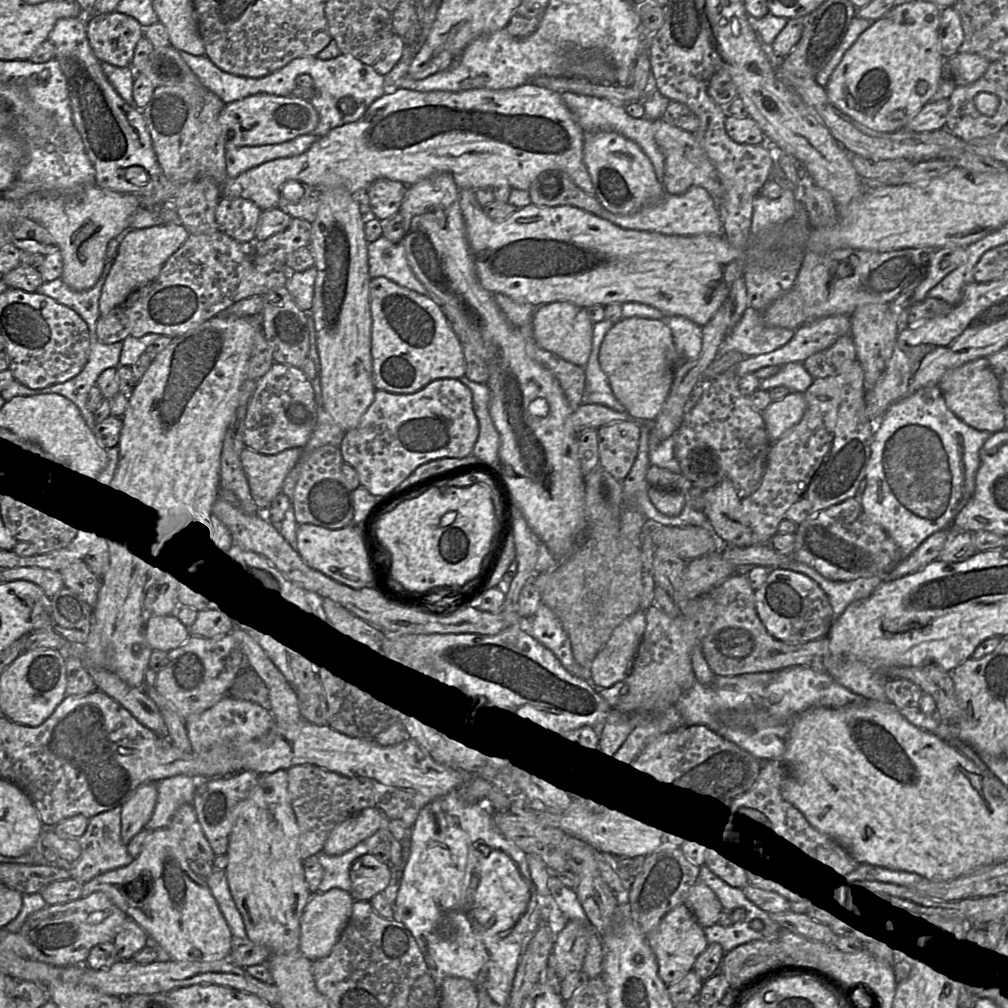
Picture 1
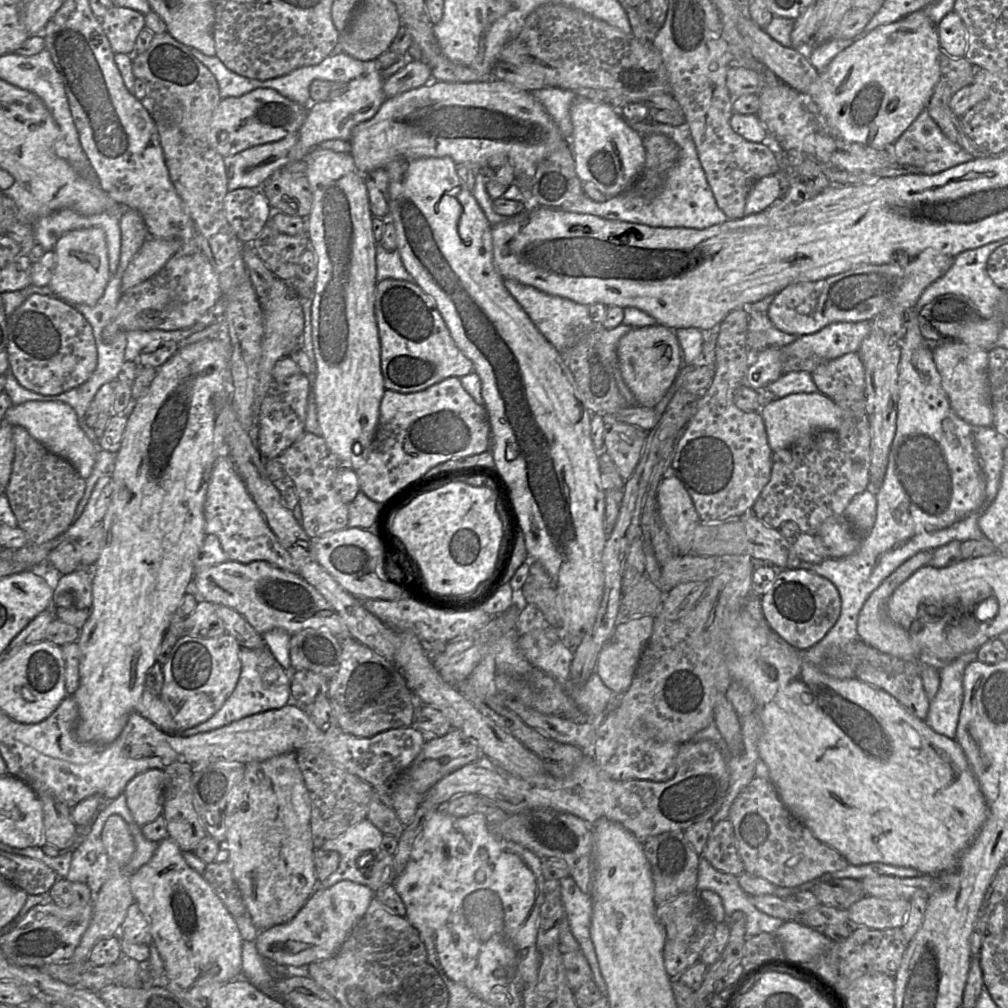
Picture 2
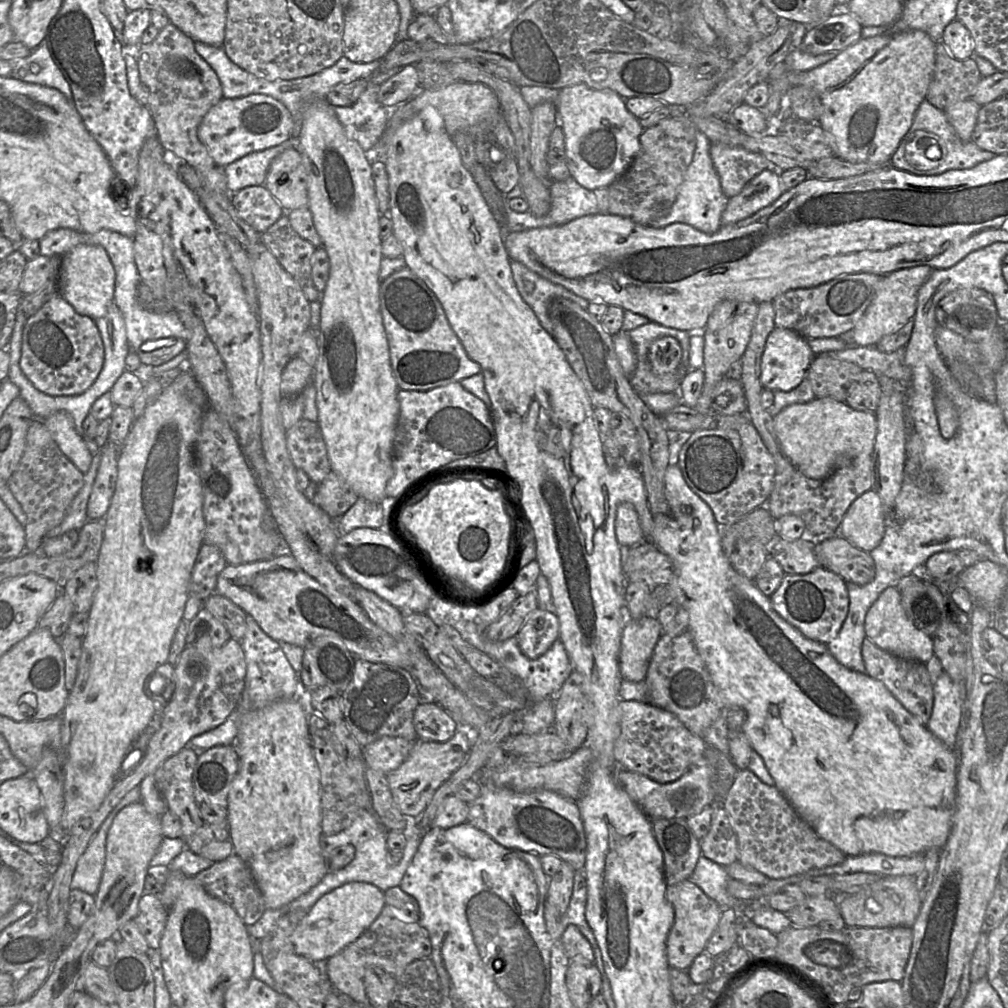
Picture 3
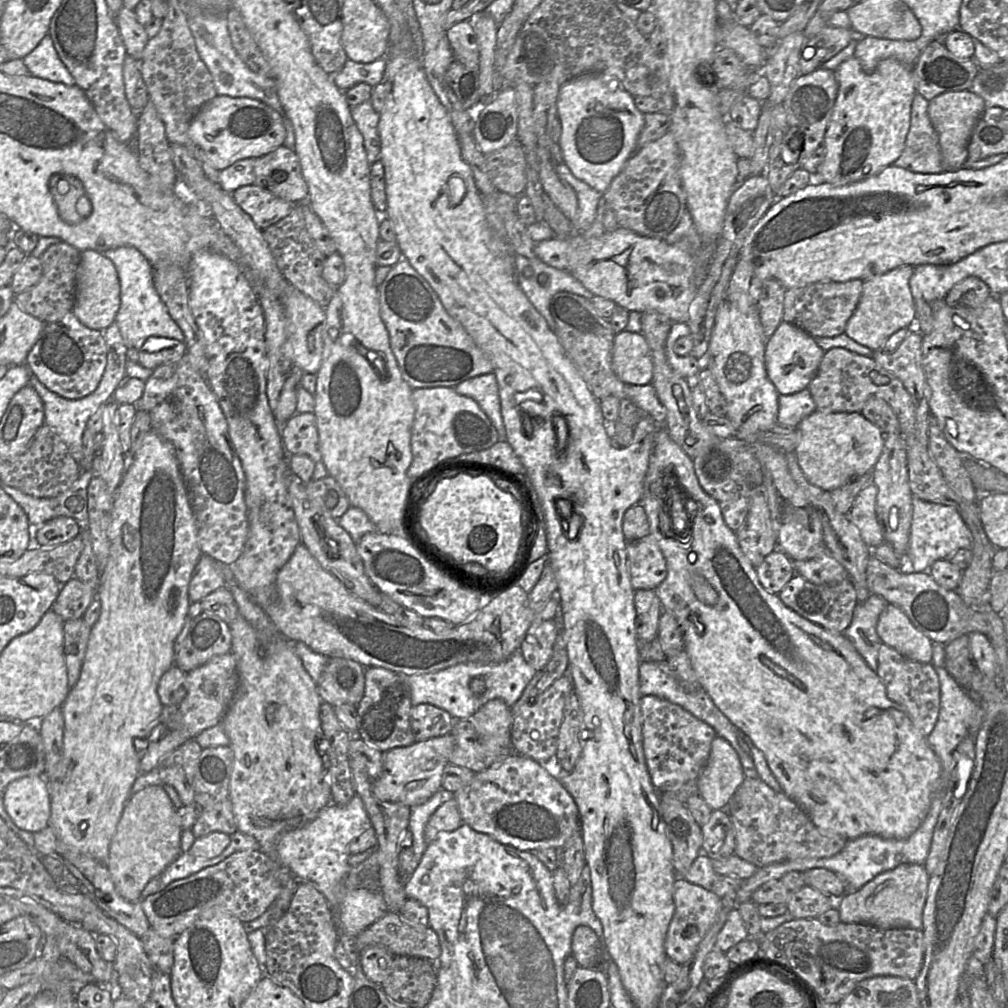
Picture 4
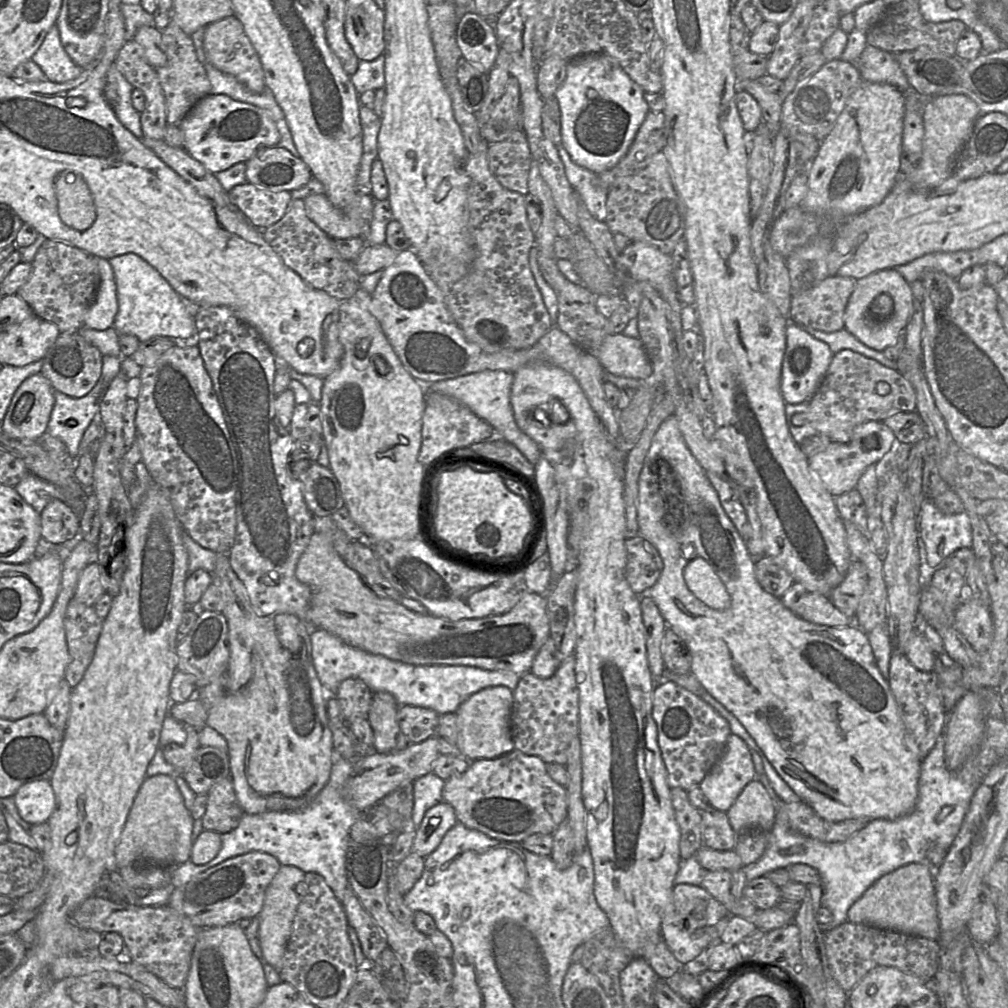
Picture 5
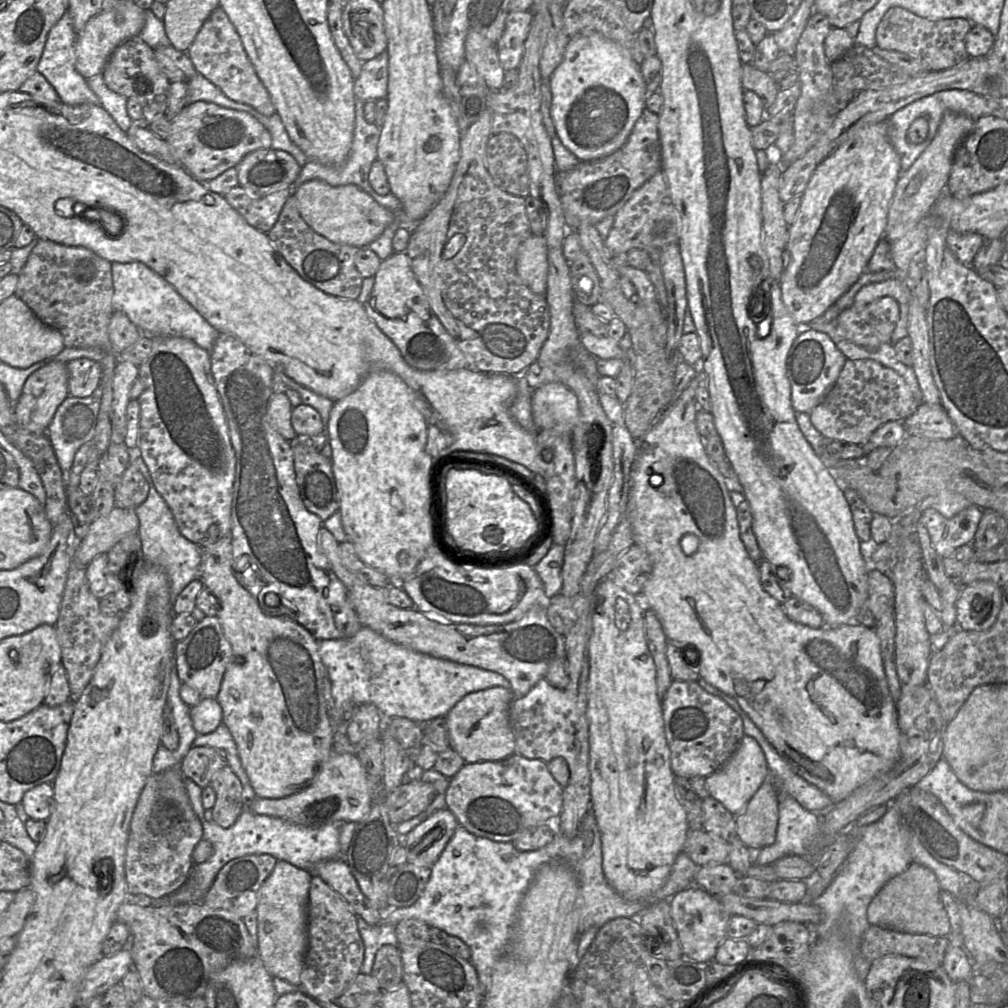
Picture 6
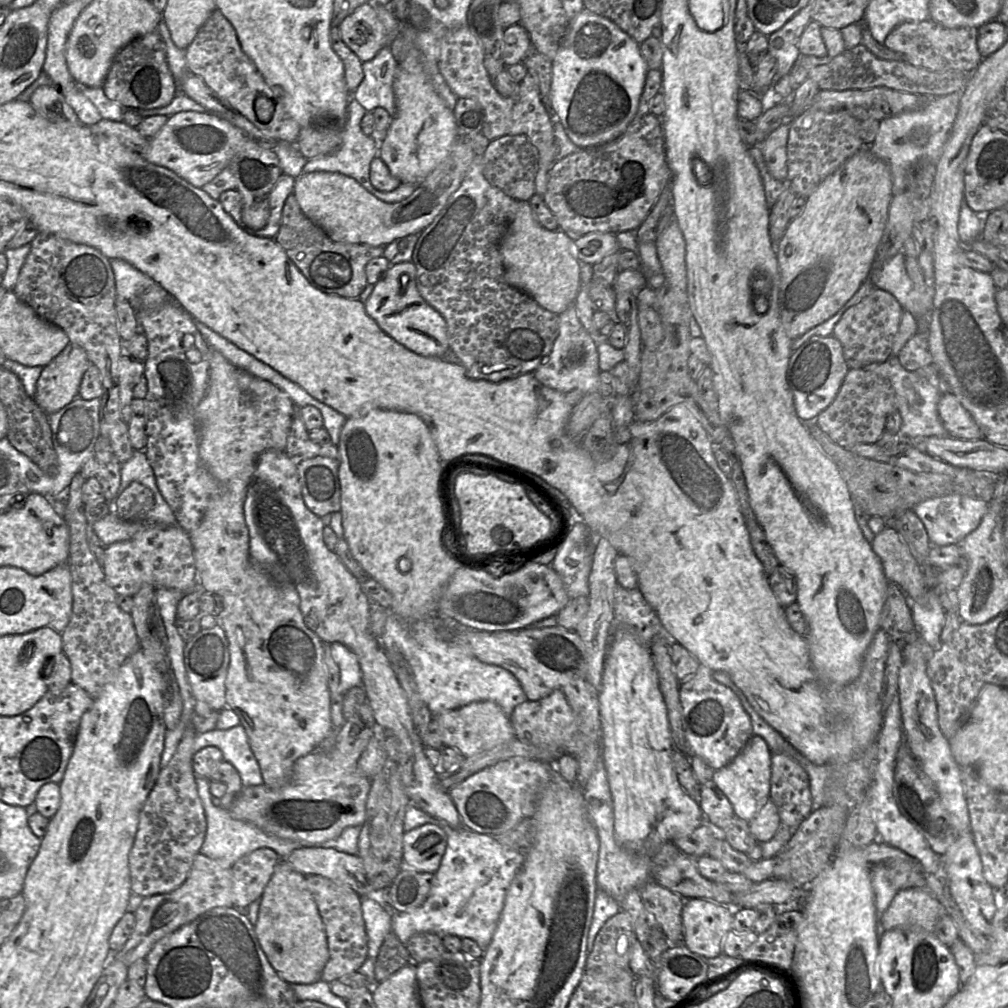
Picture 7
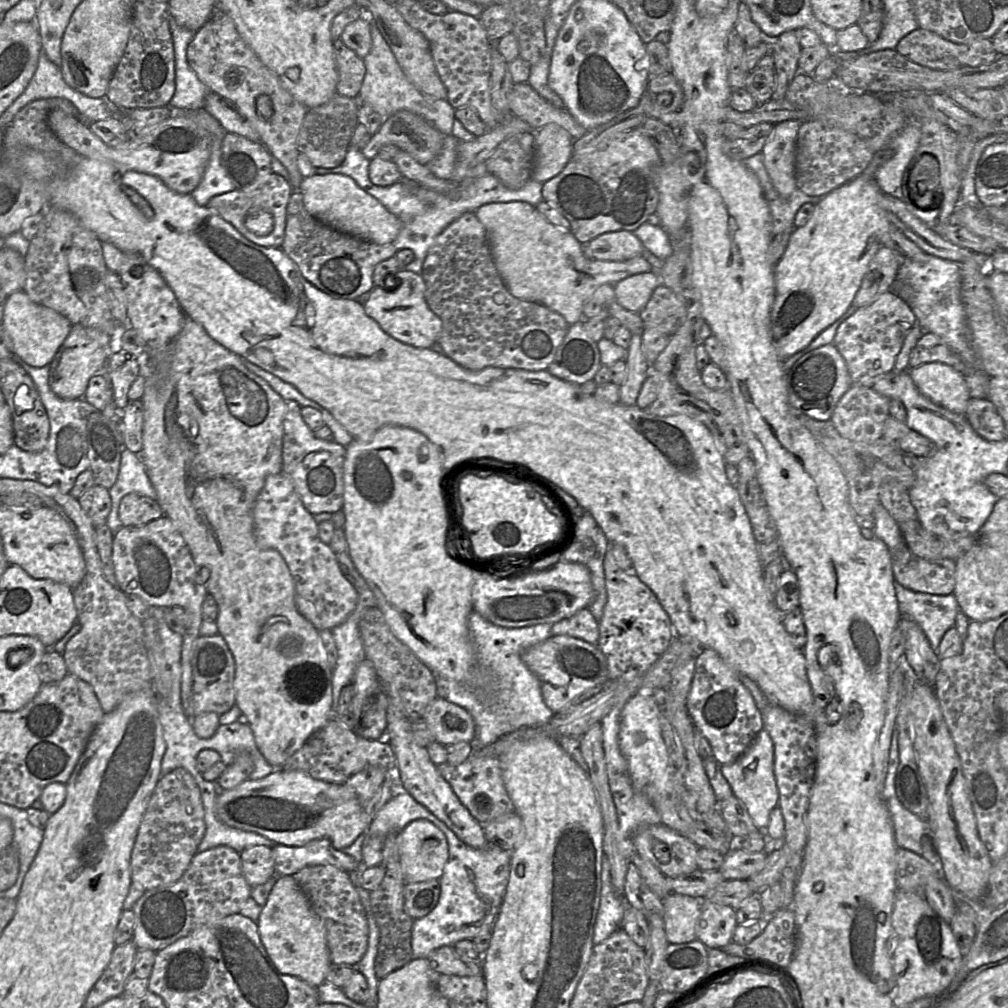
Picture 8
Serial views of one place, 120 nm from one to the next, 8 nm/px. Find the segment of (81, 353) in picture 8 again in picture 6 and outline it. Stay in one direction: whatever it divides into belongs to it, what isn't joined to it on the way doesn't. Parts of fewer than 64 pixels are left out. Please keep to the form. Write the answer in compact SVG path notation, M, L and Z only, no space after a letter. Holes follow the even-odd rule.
M52 361L33 372L25 381L20 398L14 405L17 422L33 433L46 433L57 408L69 396L67 363Z

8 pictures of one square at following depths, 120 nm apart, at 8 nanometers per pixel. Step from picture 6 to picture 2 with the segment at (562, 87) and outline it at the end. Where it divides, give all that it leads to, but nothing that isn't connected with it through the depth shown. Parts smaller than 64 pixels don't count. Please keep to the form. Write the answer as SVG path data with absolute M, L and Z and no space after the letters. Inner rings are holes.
M578 97L576 101L572 104L570 109L571 121L573 125L573 134L570 139L570 148L574 158L576 172L582 183L590 182L595 185L595 187L602 192L607 198L617 196L625 191L627 191L640 176L645 163L645 149L643 146L643 138L638 132L633 130L624 119L624 117L618 112L621 109L615 109L609 104L599 103L592 101L586 97Z

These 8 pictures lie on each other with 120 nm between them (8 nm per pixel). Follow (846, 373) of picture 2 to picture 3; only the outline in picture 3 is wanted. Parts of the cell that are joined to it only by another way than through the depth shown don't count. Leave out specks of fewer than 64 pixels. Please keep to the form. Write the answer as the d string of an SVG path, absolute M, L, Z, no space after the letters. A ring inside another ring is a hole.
M862 370L851 382L845 403L859 411L875 413L881 397L878 376L869 370Z

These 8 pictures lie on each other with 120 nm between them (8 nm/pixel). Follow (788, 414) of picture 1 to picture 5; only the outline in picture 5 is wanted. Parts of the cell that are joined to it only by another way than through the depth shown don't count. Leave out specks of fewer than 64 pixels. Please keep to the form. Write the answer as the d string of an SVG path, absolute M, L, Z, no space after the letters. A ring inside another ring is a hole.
M868 421L857 425L848 443L831 441L821 452L809 457L809 466L833 496L855 489L863 472L871 465L878 464L897 445L892 430L883 422Z

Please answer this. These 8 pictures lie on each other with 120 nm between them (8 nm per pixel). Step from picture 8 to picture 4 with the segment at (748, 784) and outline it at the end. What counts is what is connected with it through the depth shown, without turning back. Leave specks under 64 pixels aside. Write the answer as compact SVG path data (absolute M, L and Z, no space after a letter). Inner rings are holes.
M716 736L709 758L697 779L698 794L712 810L723 810L744 779L738 753L727 740Z

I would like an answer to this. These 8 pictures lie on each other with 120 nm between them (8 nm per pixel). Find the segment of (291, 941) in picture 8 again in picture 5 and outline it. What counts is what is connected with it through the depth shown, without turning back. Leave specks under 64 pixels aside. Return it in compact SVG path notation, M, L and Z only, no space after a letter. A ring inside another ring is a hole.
M281 865L265 892L264 904L258 915L259 943L265 963L276 971L286 951L286 946L292 931L292 924L299 904L296 886L303 881L305 872L297 867Z

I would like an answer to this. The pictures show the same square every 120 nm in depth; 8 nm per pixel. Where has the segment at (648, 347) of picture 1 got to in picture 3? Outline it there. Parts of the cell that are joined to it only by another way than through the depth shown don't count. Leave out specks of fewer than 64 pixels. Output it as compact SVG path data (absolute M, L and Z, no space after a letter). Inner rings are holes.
M670 336L655 339L648 350L648 360L656 374L674 372L679 368L681 357L679 342Z

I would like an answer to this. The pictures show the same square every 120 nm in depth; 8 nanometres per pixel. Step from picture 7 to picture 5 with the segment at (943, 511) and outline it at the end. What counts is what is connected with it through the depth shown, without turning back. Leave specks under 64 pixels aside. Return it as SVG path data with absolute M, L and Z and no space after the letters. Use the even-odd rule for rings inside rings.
M926 499L918 515L919 539L924 543L926 571L943 565L945 559L960 548L972 545L972 529L965 513L944 514Z

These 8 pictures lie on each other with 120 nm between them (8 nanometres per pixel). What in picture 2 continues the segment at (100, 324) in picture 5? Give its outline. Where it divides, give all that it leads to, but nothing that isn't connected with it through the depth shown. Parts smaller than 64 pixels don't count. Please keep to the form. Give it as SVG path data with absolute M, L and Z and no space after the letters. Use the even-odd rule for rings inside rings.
M100 227L78 229L63 235L54 247L56 266L48 286L53 294L75 306L95 305L111 278L105 232Z

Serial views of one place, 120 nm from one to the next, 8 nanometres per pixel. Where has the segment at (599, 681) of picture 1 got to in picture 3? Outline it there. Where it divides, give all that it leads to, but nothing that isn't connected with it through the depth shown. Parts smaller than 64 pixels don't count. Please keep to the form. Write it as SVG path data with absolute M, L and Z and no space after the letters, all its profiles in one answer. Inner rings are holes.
M644 616L626 623L619 656L623 680L640 682L645 679L655 646L662 634L656 617Z

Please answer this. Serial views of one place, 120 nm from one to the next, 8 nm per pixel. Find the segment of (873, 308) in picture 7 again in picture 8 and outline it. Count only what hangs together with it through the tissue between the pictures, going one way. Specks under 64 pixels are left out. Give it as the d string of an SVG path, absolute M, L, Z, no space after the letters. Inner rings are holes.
M892 290L880 295L873 303L857 308L842 322L833 344L846 362L852 384L873 387L876 380L892 372L904 340L916 323L910 306Z

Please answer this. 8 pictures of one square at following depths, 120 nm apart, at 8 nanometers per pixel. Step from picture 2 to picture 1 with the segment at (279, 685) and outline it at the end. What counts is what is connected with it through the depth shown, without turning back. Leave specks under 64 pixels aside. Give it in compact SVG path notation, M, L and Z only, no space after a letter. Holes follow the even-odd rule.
M246 665L236 676L227 695L268 707L269 693L266 685L258 674Z

